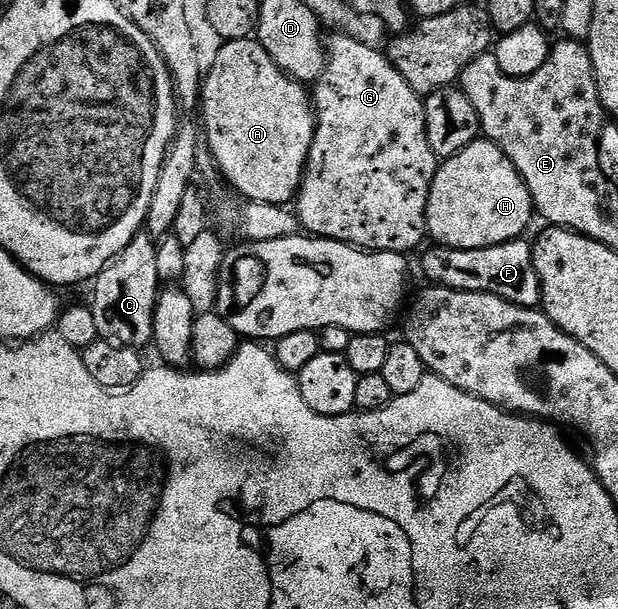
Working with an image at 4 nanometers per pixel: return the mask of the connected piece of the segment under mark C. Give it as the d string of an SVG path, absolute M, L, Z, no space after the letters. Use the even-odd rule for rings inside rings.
M146 232L136 234L127 247L94 279L95 299L89 302L100 339L132 348L150 347L155 300L161 292L157 272L157 242Z

